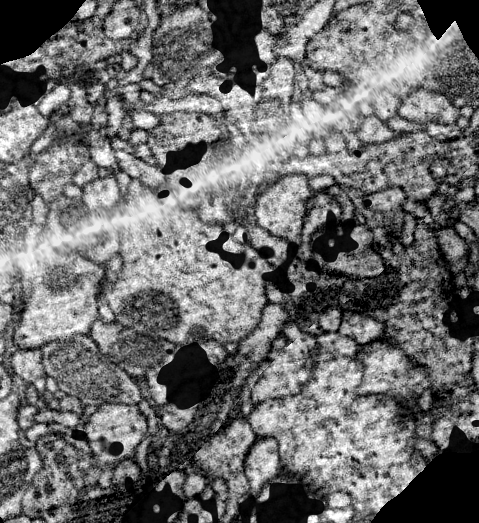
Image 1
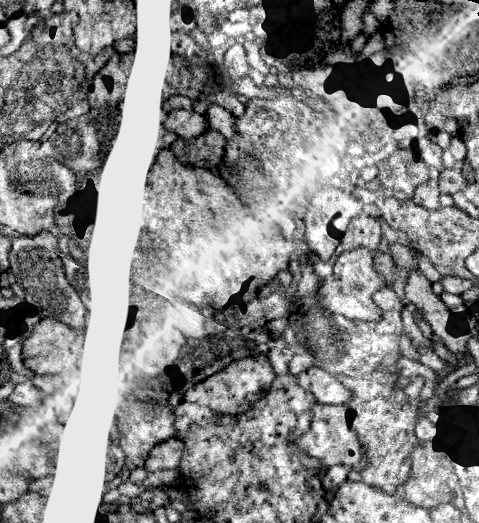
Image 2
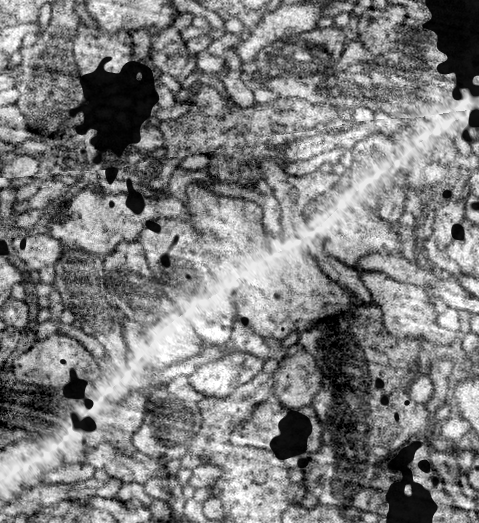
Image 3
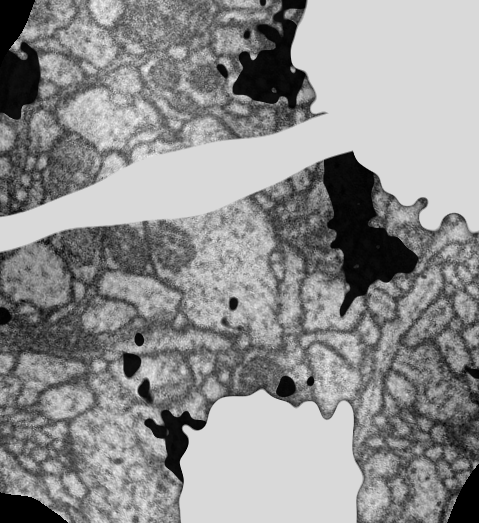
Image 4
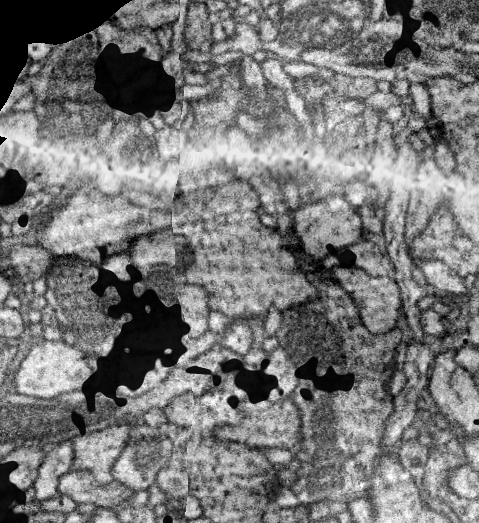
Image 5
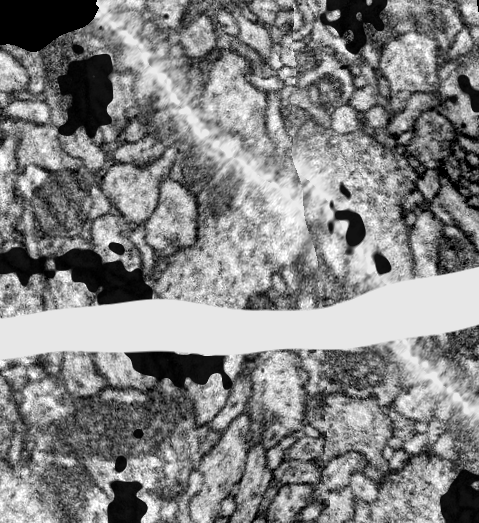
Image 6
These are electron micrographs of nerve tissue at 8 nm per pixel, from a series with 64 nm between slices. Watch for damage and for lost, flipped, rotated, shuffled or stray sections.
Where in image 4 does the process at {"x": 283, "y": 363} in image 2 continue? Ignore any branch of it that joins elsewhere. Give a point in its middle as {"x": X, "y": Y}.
{"x": 205, "y": 363}

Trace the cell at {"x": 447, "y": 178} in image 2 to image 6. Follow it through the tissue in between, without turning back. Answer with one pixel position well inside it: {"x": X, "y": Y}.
{"x": 362, "y": 488}

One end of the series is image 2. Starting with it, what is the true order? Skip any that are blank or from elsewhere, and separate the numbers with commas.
2, 1, 4, 5, 3, 6

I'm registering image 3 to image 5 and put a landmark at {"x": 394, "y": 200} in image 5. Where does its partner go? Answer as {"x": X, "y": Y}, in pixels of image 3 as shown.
{"x": 417, "y": 206}

